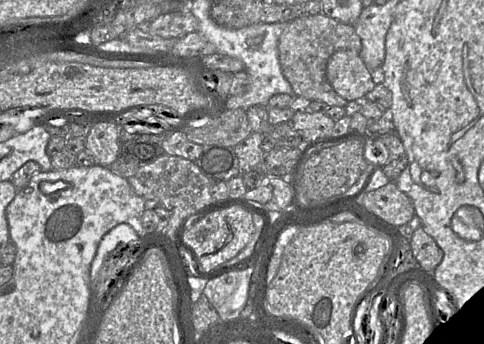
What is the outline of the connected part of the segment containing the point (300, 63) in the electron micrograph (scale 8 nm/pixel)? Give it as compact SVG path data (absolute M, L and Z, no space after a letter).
M319 13L302 15L291 21L278 40L278 57L283 76L290 83L294 95L310 101L322 101L328 106L345 107L347 100L338 95L327 80L329 58L339 50L360 55L362 44L352 24L345 24Z

